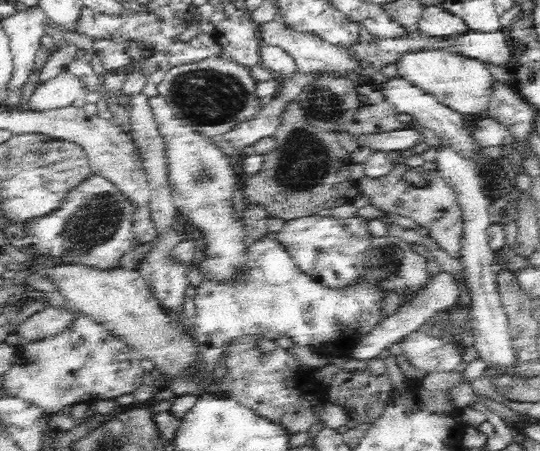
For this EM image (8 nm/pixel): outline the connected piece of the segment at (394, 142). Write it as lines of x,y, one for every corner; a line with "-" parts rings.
403,129
385,134
375,131
375,136
359,138
356,142
359,147
367,147
373,151
389,152
391,150
407,150
407,148
413,148
415,144
425,142
425,138
416,129

